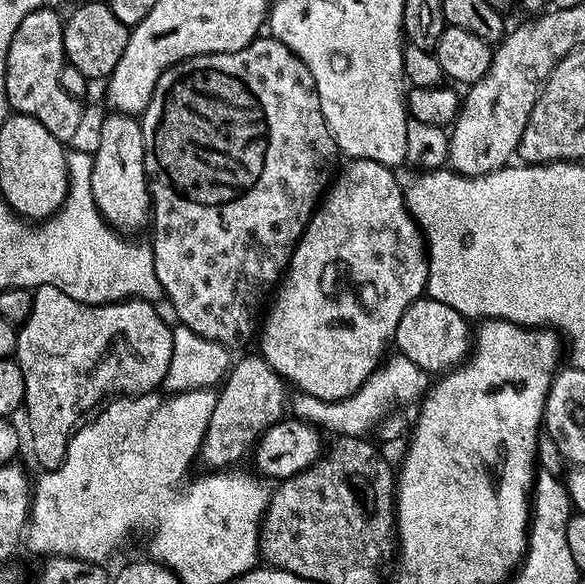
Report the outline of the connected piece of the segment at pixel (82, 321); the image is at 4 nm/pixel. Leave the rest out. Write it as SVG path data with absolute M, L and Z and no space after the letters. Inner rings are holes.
M56 286L33 289L32 314L18 329L16 359L24 374L24 413L30 419L28 448L34 451L39 469L58 468L64 462L68 442L80 425L101 405L119 396L145 396L163 387L172 361L173 332L170 324L146 300L126 300L123 304L85 304L68 298Z

